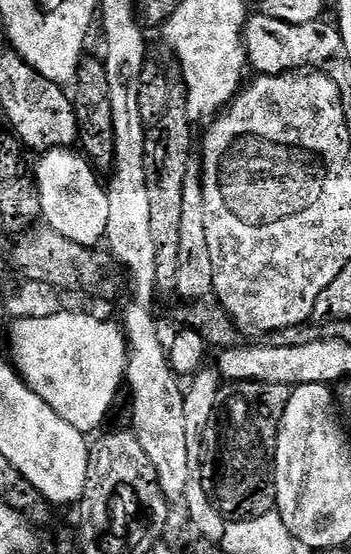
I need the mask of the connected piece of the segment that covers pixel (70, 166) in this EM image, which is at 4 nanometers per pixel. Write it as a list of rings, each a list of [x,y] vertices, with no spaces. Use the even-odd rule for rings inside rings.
[[[73,148],[52,149],[41,154],[36,182],[45,224],[70,239],[72,245],[98,247],[103,244],[108,227],[108,195],[98,182],[95,166]]]

